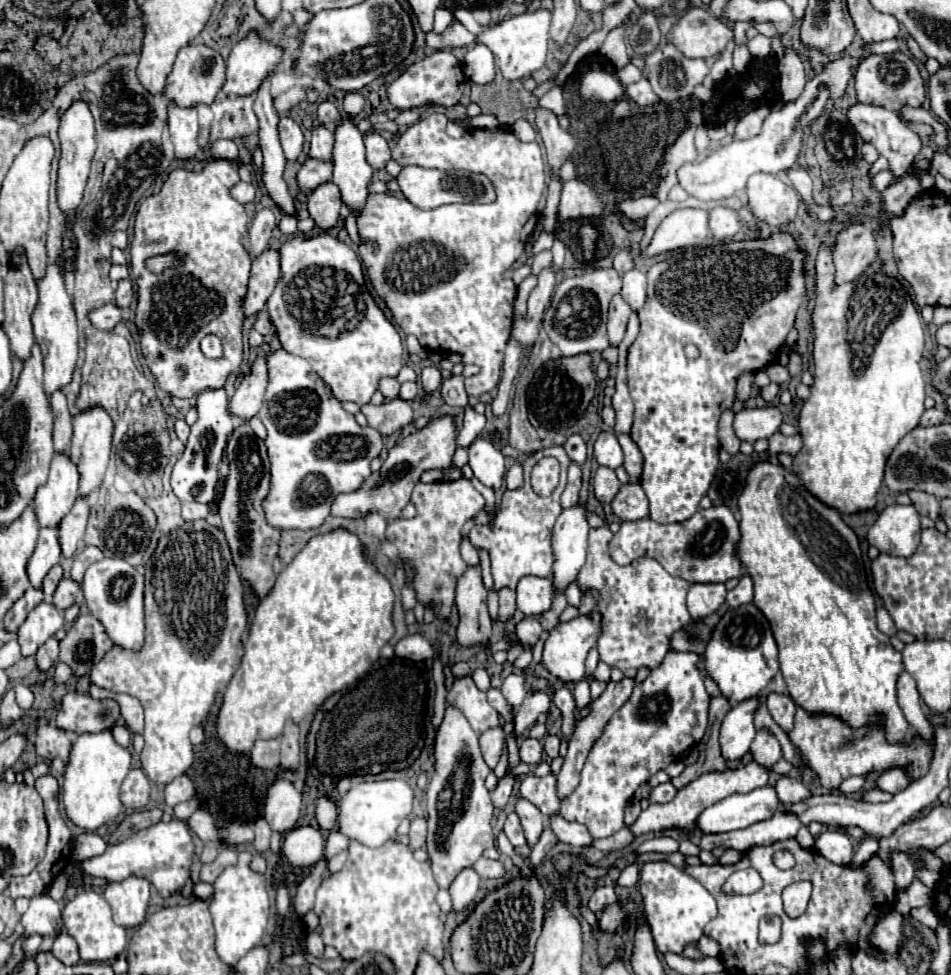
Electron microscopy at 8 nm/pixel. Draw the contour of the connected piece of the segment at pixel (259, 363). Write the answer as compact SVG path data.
M255 359L249 375L245 375L245 379L235 389L235 395L229 401L229 415L241 421L249 421L251 417L255 417L263 403L265 385L267 385L265 359Z

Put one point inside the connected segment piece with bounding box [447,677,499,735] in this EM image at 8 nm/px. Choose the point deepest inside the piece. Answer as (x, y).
(465, 695)

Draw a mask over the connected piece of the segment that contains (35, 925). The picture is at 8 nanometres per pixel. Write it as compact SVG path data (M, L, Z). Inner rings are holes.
M41 893L37 897L31 897L29 909L23 913L21 923L25 927L27 937L29 935L43 935L43 937L53 939L59 933L61 907L47 893Z

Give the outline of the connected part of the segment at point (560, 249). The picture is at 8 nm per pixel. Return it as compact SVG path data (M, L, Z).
M555 239L551 251L553 251L553 263L551 263L551 267L559 271L561 265L563 265L563 259L565 259L565 245L559 239Z

